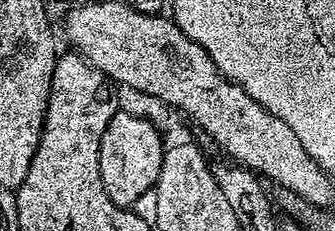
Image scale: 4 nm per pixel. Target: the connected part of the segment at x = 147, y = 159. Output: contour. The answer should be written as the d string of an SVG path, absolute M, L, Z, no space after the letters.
M121 111L115 113L108 123L104 135L100 141L100 175L104 179L104 191L108 191L108 199L112 199L114 205L122 209L130 209L145 193L151 192L160 179L160 167L164 144L159 126L151 124L144 119L136 119L136 115L128 115Z

